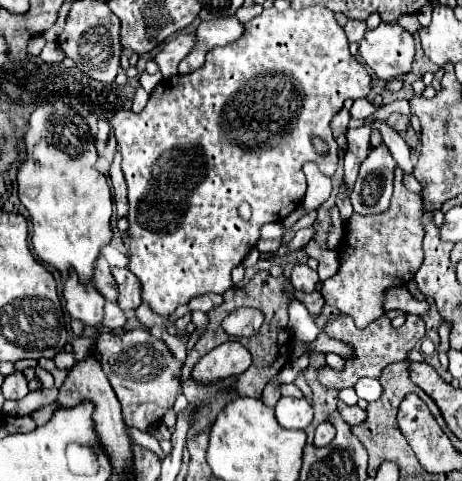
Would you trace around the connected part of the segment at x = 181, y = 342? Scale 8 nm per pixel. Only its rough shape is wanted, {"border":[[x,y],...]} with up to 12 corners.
{"border":[[161,333],[171,353],[185,361],[189,335]]}

